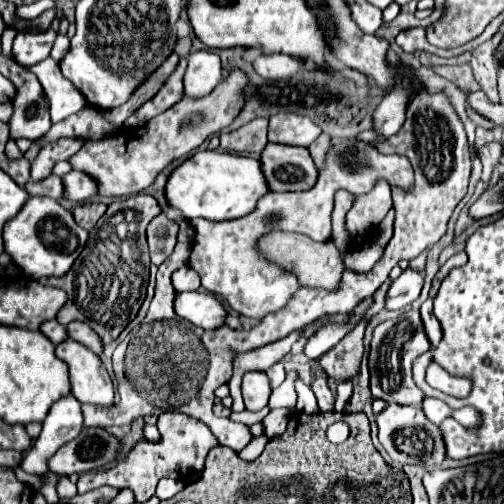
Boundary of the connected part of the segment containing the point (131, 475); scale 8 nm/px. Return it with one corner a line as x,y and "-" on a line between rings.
165,411
157,420
157,428
161,434
159,442
139,440
135,448
113,468
101,470
101,472
85,472
77,480
77,490
89,492
101,486
111,486
117,490
133,490
135,502
147,502
155,494
155,486
161,478
175,478
175,476
191,476
193,472
201,472
205,466
207,452
217,446
217,440
213,440
213,434
205,424
199,420
185,416
180,412

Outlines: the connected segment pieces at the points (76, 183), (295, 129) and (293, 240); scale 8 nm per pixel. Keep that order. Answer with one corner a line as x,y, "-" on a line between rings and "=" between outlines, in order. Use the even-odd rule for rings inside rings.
73,170
69,174
63,176
65,180
65,198
73,200
73,202
85,202
91,200
99,194
99,184
93,176
=
277,114
269,120
269,142
307,148
313,140
317,140
319,134
321,128
317,128
317,124
313,124
313,120
307,116
=
271,232
269,236
261,238
259,244
261,252
269,256
269,260
283,264
283,268
289,268
291,272
297,272
297,278
301,280
301,286
311,288
337,288
343,272
343,258
337,252
335,244
331,240
327,242
313,242
303,234
289,234
289,232

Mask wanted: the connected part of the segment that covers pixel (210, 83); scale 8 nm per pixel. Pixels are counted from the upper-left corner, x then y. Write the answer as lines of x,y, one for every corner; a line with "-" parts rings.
201,50
191,52
189,66
185,72
185,94
187,96
205,96
215,90
221,82
221,58
217,52

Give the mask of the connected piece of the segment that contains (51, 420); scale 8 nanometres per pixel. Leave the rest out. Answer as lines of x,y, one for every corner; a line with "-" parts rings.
71,394
65,398
59,398
51,406
35,446
27,452
19,468
29,474
41,476
47,470
49,456
53,456
63,444
77,438
81,428
83,428
81,404

